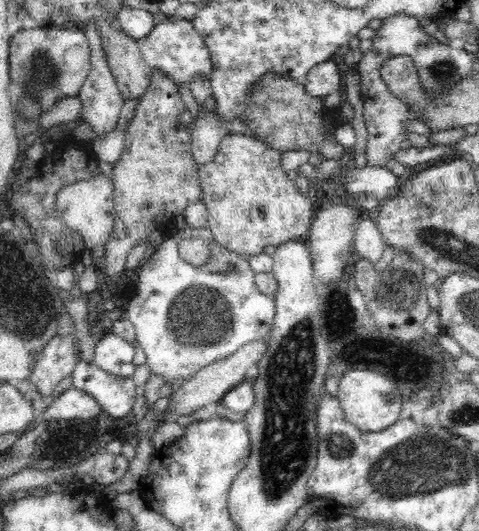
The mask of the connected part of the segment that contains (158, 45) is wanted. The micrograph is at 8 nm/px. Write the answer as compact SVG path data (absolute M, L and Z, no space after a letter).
M169 17L153 27L153 30L143 38L140 44L142 58L150 69L160 70L170 76L172 83L189 85L196 74L204 74L210 79L212 65L209 59L209 49L204 38L196 31L190 20L182 17Z

